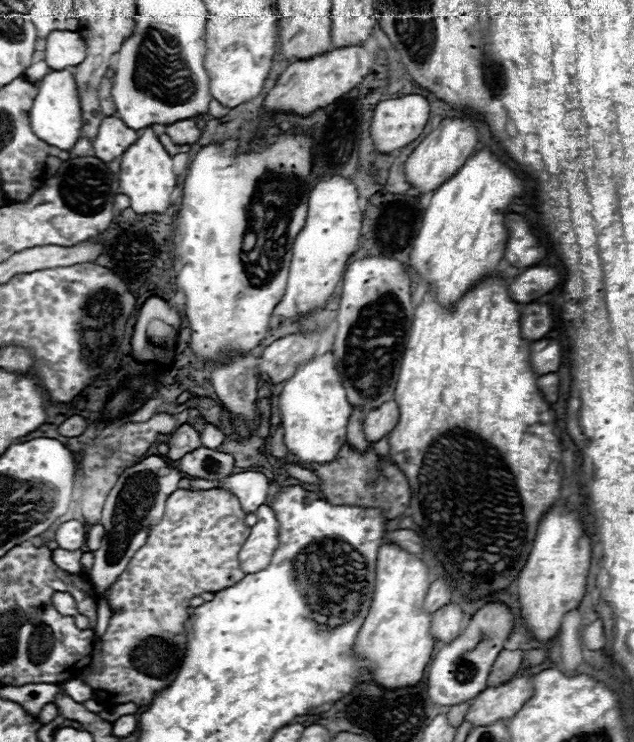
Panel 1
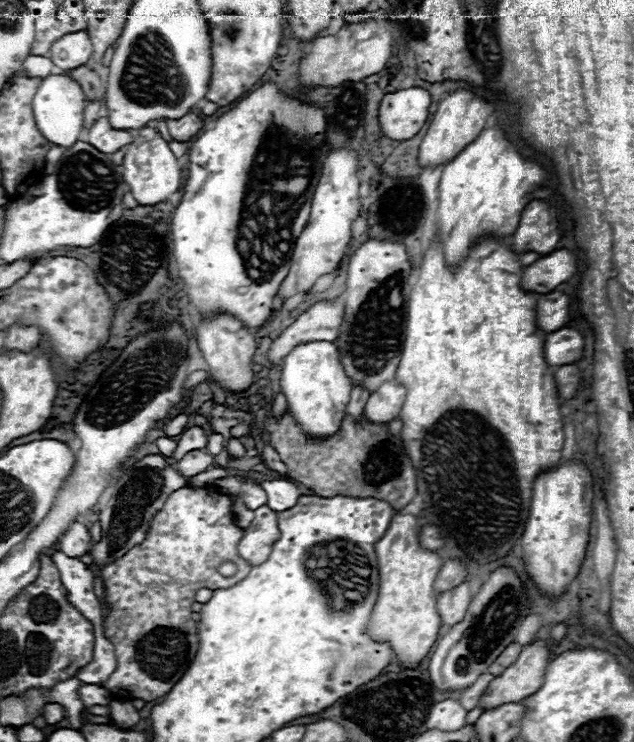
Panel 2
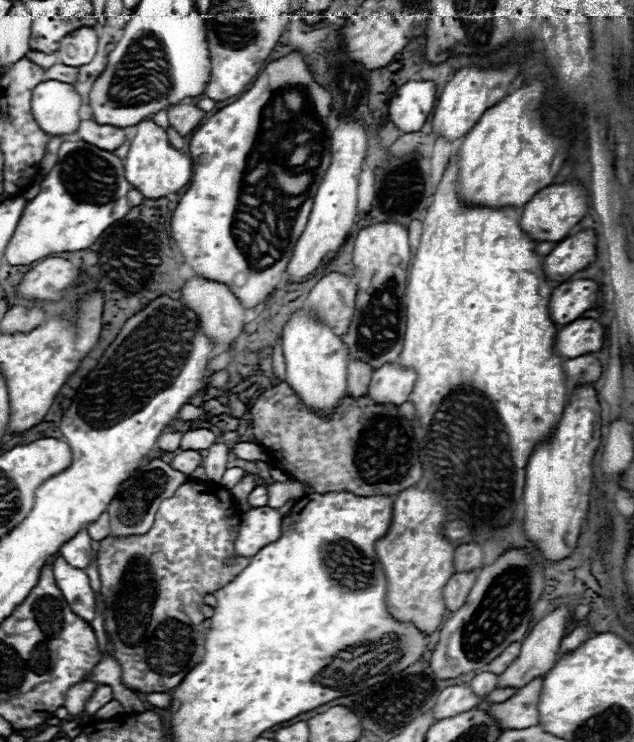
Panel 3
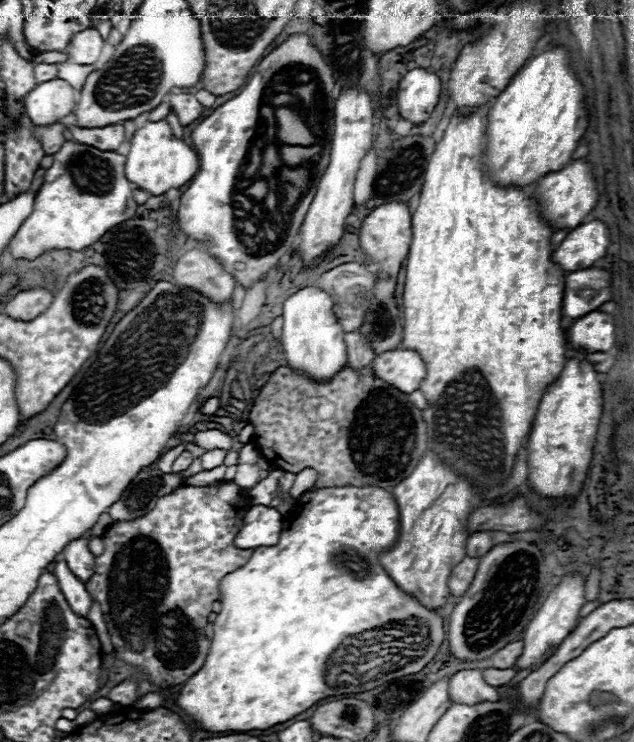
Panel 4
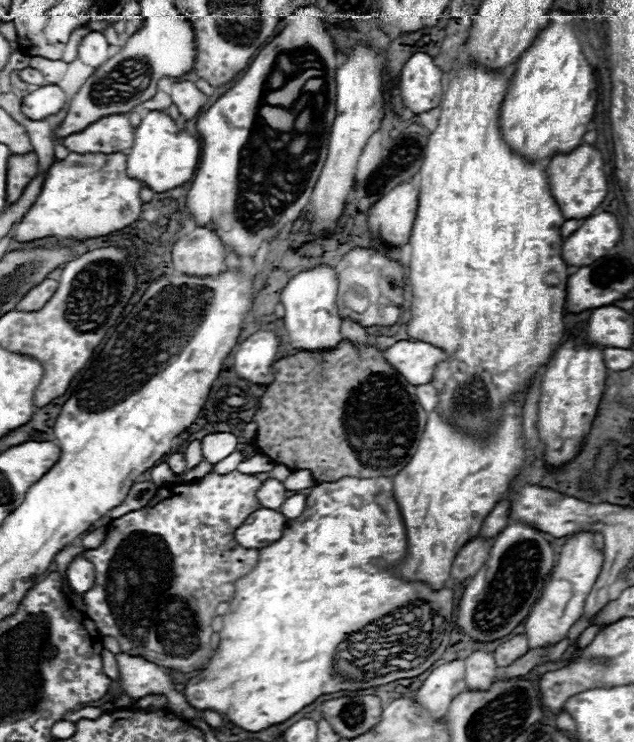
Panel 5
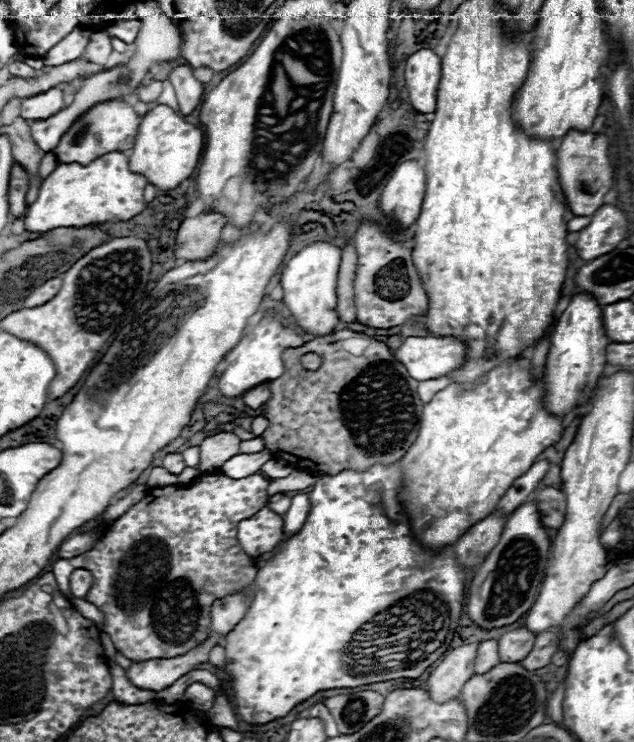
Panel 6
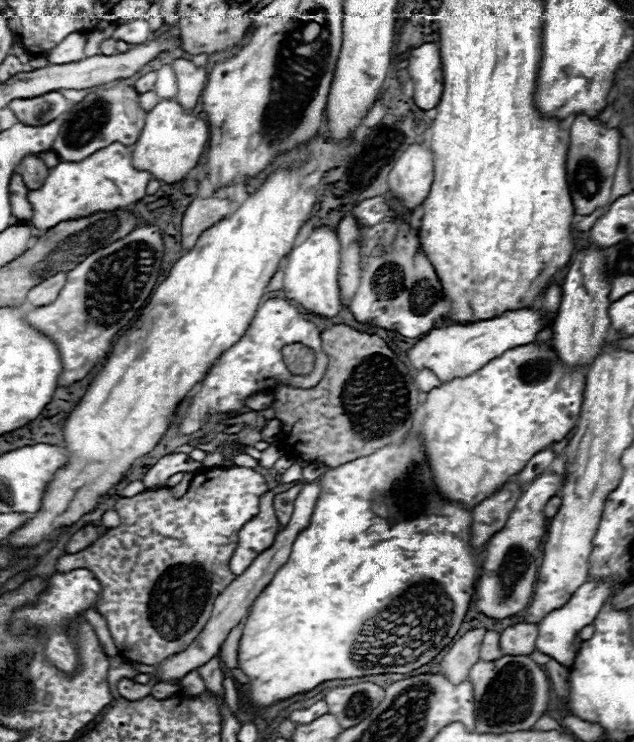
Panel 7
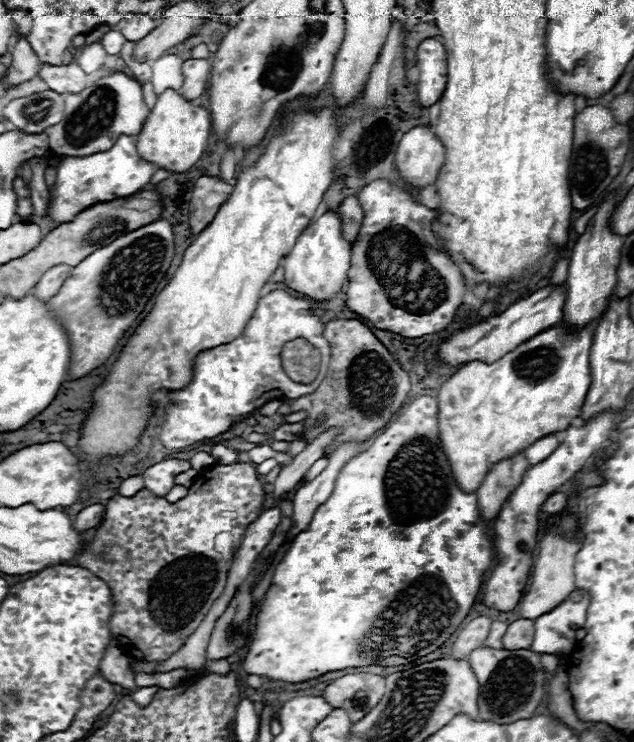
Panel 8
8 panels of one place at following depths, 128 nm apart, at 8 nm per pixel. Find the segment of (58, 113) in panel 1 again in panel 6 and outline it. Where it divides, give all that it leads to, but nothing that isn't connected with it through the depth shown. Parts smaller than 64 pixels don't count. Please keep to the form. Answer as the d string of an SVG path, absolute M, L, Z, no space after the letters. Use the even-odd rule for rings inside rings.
M50 88L46 92L40 92L36 96L26 98L20 106L20 116L24 120L44 120L44 118L54 116L62 108L64 108L62 90L60 88Z

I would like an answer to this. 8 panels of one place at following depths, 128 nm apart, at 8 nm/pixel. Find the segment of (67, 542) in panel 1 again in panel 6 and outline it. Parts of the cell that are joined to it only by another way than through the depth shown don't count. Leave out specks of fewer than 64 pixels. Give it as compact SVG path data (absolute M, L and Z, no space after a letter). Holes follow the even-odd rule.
M76 568L70 576L70 592L74 598L84 598L92 588L92 574L84 568Z

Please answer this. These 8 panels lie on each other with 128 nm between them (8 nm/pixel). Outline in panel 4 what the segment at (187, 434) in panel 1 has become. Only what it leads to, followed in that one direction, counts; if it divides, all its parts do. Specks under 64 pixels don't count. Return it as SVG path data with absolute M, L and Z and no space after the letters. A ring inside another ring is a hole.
M204 430L204 432L196 432L194 434L194 442L202 442L204 450L212 450L212 448L222 448L222 450L230 450L232 446L232 438L220 430ZM180 444L180 446L176 446L176 448L172 448L172 450L168 450L158 462L156 462L156 466L158 468L162 468L162 472L172 472L172 462L176 460L176 456L182 452L186 448L186 444Z

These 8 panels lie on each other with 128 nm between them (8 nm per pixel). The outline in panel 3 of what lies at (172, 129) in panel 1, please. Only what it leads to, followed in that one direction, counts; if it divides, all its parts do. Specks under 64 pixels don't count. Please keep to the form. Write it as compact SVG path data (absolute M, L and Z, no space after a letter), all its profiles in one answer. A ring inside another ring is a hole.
M178 104L174 108L168 108L168 120L170 126L180 134L186 136L192 130L196 130L196 126L202 122L204 112L192 104Z

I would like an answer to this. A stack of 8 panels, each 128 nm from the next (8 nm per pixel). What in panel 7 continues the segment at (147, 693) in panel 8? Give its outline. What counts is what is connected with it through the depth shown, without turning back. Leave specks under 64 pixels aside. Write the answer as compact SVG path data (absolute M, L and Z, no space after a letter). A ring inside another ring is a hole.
M164 682L164 684L156 684L150 694L152 694L154 698L158 698L158 700L164 700L164 698L170 698L170 696L174 696L174 694L178 694L178 692L182 692L182 686L180 686L180 684Z

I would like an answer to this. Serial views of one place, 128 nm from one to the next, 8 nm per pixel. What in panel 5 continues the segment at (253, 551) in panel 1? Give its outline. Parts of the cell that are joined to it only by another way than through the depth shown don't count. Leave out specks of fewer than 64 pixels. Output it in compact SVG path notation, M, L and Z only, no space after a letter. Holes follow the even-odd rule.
M260 508L236 530L236 542L244 548L264 548L282 536L286 518L270 508Z

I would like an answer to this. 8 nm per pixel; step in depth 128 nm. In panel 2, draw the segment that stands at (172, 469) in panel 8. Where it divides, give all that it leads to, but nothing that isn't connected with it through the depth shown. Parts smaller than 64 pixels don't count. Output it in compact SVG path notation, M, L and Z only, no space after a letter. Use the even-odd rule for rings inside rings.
M192 450L188 452L176 466L178 472L182 472L182 476L186 478L192 478L204 470L208 470L210 466L214 464L214 456L212 454L206 454L202 450Z

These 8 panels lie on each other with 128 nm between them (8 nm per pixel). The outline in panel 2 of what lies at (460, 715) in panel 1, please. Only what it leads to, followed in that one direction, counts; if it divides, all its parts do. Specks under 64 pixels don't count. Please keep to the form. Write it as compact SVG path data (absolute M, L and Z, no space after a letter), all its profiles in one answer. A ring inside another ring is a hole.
M482 674L464 694L460 694L458 696L458 700L460 700L460 704L462 704L462 708L466 708L468 712L478 704L478 700L480 700L480 696L482 696L482 692L488 688L488 684L490 684L490 680L492 680L494 676L492 674Z

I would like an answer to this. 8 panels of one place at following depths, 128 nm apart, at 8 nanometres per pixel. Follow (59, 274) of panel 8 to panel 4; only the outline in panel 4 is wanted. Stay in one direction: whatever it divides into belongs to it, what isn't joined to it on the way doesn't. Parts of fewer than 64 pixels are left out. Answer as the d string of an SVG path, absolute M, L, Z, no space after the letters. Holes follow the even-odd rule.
M44 288L20 292L6 304L6 316L28 322L28 320L34 320L36 316L40 316L50 304L52 304L52 294Z

